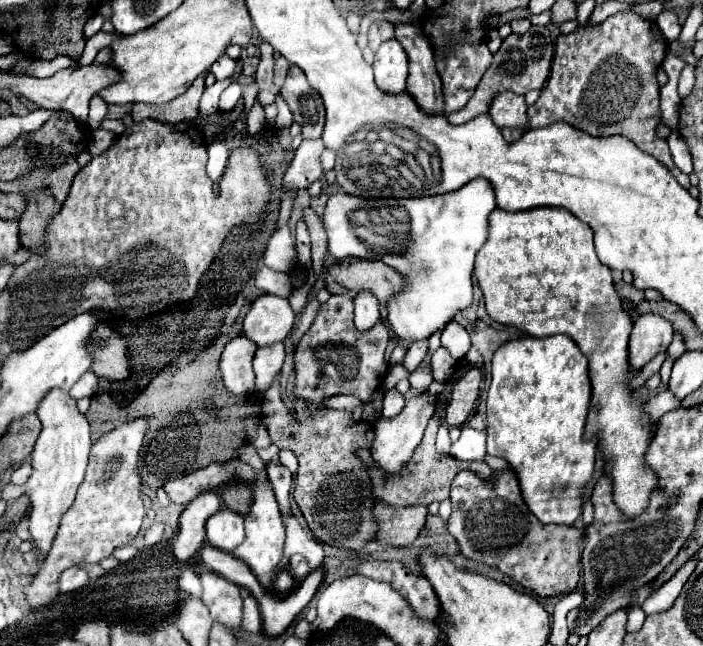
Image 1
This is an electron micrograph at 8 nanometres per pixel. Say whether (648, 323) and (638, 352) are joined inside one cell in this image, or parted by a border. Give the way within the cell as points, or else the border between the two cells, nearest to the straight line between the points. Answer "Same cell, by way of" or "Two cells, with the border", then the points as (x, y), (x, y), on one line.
Same cell, by way of (638, 338)

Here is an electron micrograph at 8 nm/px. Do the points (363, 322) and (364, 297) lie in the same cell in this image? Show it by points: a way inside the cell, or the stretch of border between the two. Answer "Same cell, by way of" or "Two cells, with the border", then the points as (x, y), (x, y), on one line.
Same cell, by way of (371, 311)

